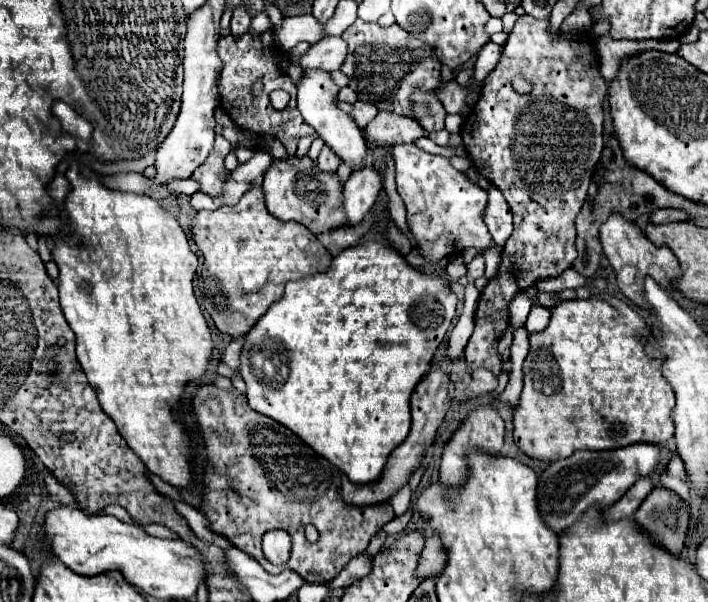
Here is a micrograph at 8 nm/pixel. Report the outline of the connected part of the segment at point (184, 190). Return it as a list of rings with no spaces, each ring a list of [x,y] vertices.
[[[188,178],[188,180],[174,180],[172,184],[170,184],[170,188],[174,190],[174,192],[178,192],[178,194],[186,194],[186,196],[192,196],[192,194],[196,194],[200,188],[198,188],[198,182],[196,180],[192,180],[192,178]]]

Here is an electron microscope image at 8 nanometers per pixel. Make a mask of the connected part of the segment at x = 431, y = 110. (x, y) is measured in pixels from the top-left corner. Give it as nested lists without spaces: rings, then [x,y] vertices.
[[[414,92],[414,116],[412,116],[426,132],[438,132],[444,128],[446,110],[438,96],[430,92]]]

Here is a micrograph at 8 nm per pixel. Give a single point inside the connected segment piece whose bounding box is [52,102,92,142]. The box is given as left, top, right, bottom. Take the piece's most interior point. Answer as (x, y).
(72, 123)

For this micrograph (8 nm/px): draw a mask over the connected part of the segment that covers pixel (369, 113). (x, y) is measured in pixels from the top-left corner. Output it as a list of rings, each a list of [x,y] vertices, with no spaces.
[[[356,102],[354,110],[352,110],[352,118],[360,128],[364,128],[368,122],[372,122],[376,114],[378,114],[378,108],[374,104],[366,104],[366,102]]]

